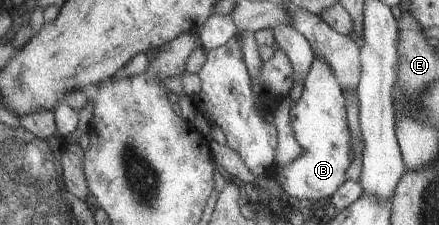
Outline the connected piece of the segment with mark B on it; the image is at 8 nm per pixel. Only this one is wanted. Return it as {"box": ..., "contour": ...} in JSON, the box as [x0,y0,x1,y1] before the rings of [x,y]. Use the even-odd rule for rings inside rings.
{"box":[274,57,353,202],"contour":[[[316,57],[315,63],[304,77],[301,97],[292,102],[290,109],[293,135],[305,153],[291,163],[281,166],[274,178],[276,183],[282,186],[287,200],[291,202],[301,199],[327,202],[340,185],[347,182],[347,167],[353,159],[349,153],[351,137],[341,88],[331,66]]]}

